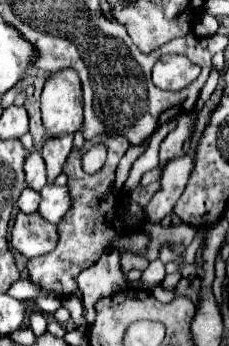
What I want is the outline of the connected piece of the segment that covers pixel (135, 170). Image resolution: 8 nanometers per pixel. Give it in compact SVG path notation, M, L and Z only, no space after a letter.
M170 120L162 124L151 136L146 151L133 163L123 190L133 191L139 186L142 175L159 165L159 147L161 141L177 125L176 120Z

